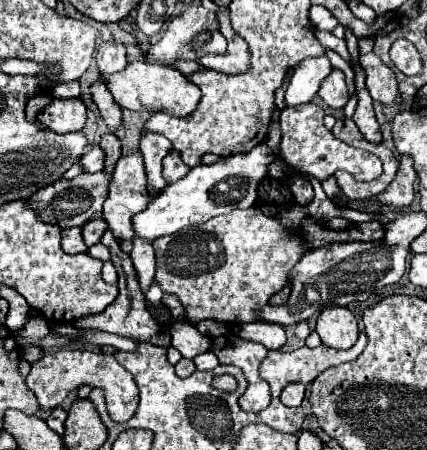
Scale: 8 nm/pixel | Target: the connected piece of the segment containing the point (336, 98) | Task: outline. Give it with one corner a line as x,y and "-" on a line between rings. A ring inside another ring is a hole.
334,69
320,85
318,95
324,99
324,103
332,109
342,109
350,97
348,93
348,85
346,85
346,77
340,69

